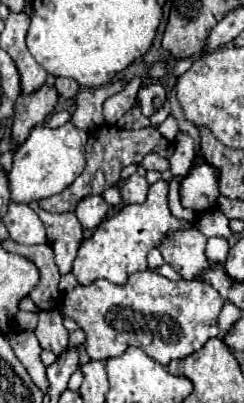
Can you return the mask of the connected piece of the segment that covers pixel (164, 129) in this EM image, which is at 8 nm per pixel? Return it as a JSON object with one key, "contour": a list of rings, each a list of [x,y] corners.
{"contour":[[[168,116],[162,124],[160,124],[160,134],[164,136],[164,138],[168,138],[170,142],[176,138],[176,134],[178,134],[178,124],[176,124],[176,120],[172,118],[172,116]]]}

